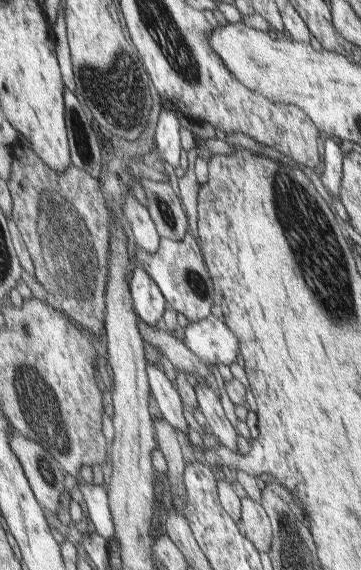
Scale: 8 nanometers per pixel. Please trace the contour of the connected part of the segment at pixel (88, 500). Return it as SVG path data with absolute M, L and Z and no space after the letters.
M84 483L76 484L86 504L88 514L95 526L95 530L108 542L115 537L115 522L109 505L109 489L100 485Z

